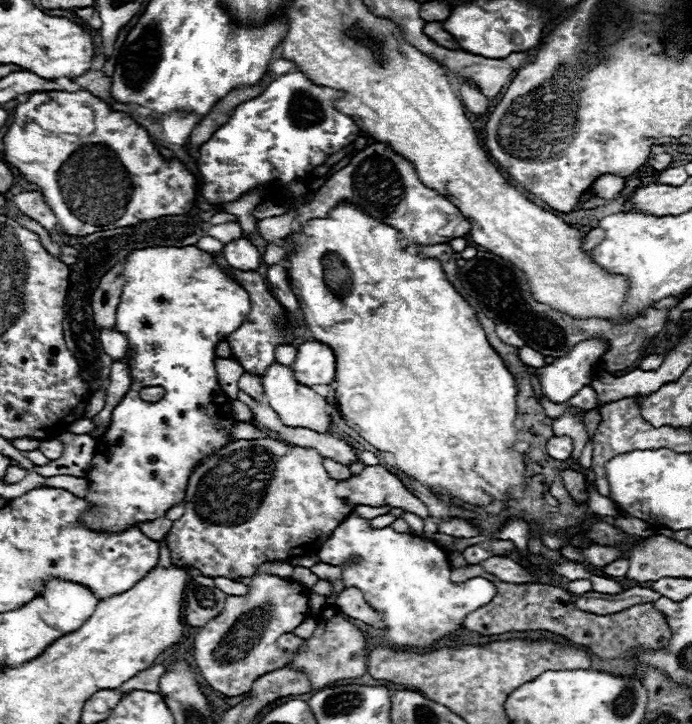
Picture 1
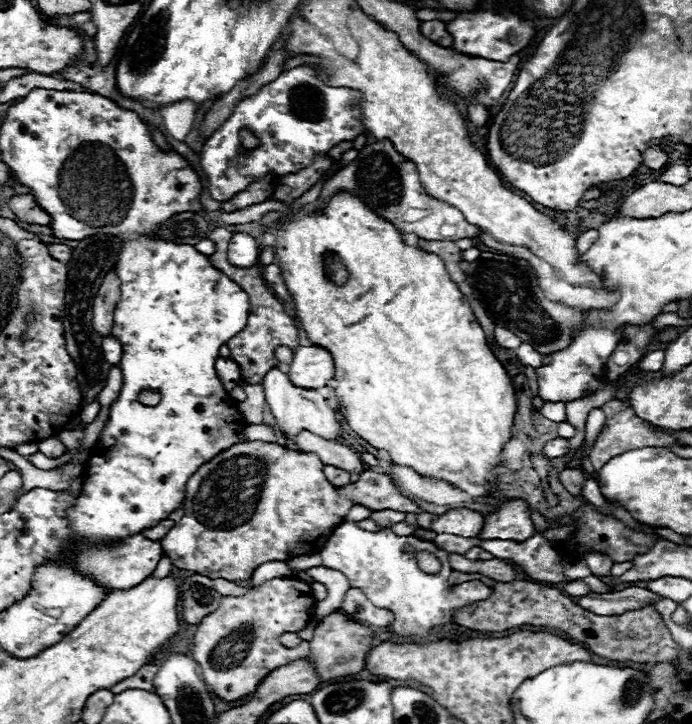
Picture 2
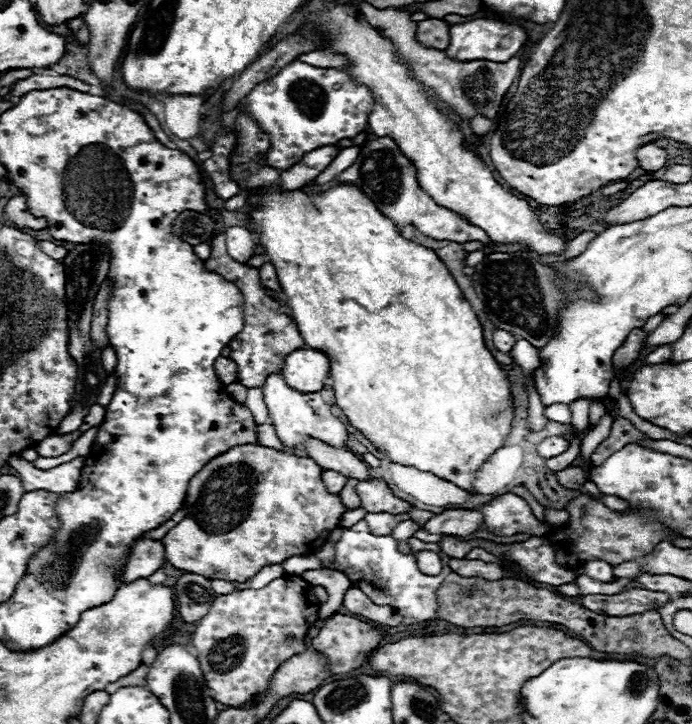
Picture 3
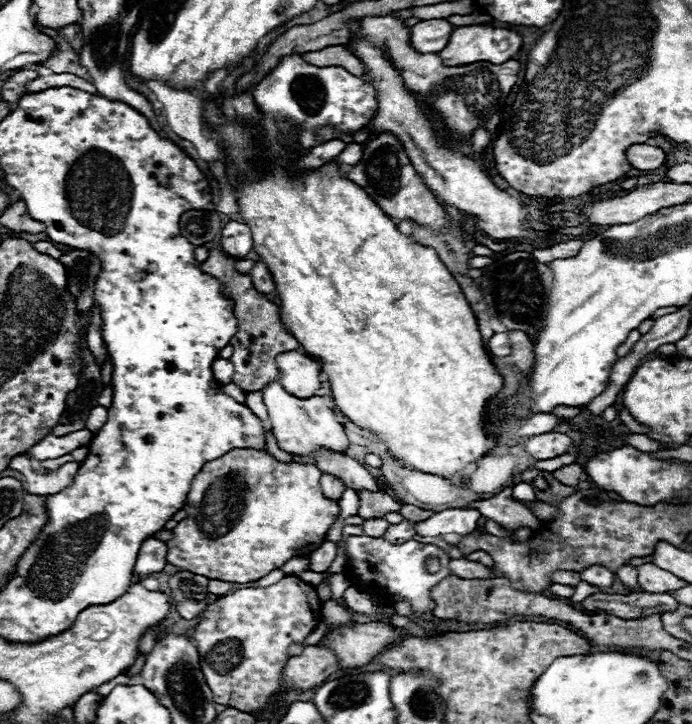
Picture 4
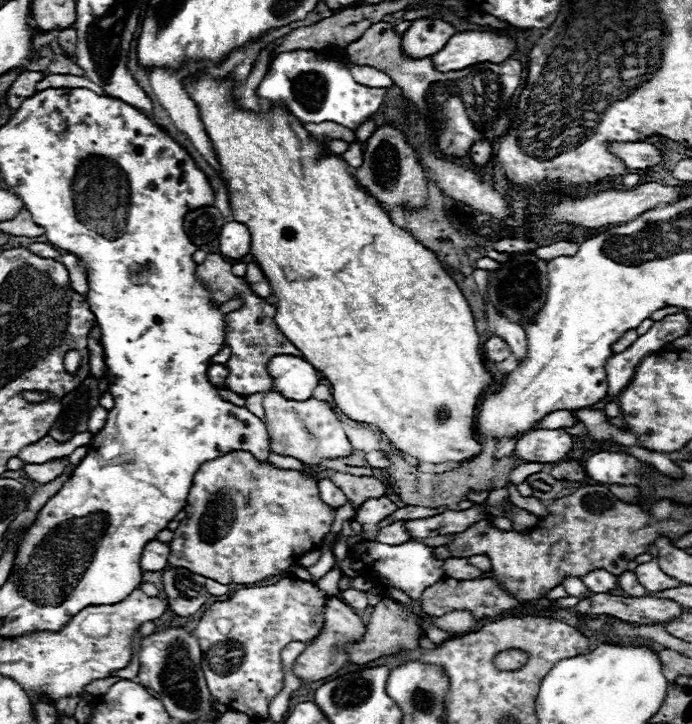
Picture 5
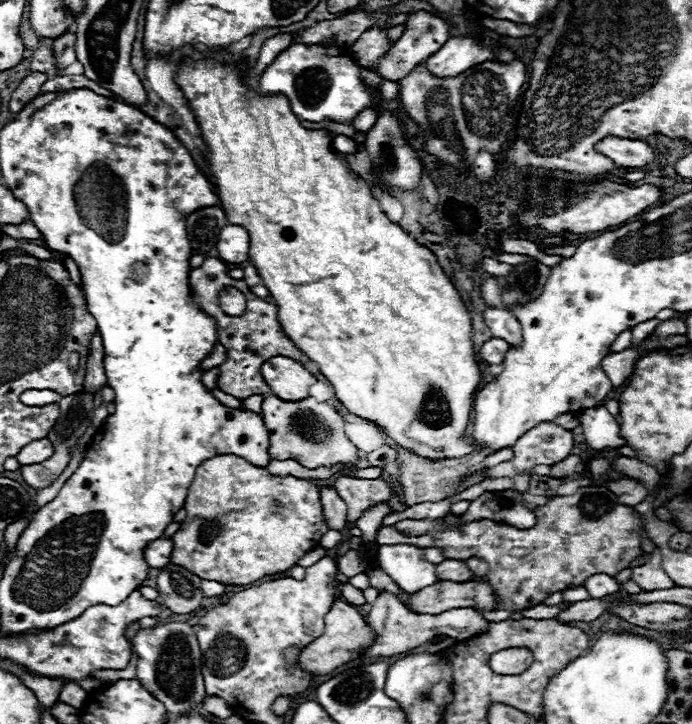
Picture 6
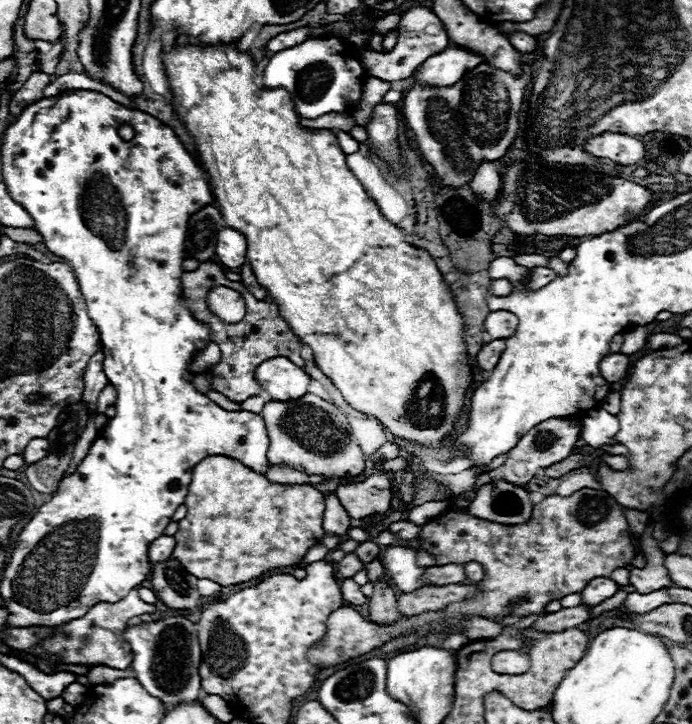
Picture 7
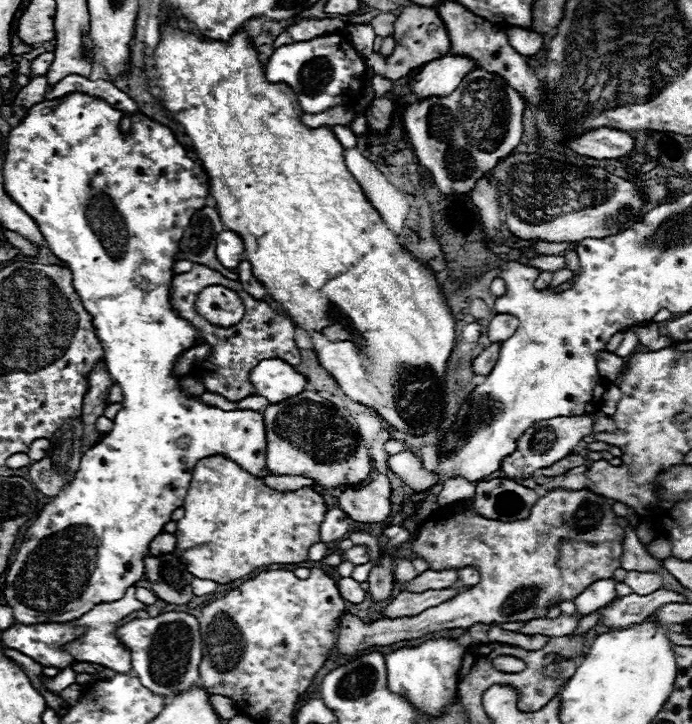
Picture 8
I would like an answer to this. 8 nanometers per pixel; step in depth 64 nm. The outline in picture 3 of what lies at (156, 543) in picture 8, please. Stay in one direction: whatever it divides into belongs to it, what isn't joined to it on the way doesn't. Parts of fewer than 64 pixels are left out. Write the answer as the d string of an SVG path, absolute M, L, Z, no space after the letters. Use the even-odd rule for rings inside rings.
M138 538L130 546L130 556L126 558L124 570L120 574L120 584L130 584L152 576L164 564L164 560L164 544L160 540Z

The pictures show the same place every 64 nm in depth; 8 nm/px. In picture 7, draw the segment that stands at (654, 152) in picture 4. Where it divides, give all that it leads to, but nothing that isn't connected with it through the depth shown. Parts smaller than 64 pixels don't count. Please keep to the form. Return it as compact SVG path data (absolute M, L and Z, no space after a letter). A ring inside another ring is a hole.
M604 132L602 136L588 140L584 144L584 148L598 158L608 158L608 160L622 164L622 166L638 164L646 156L646 148L638 138L622 136L616 132Z

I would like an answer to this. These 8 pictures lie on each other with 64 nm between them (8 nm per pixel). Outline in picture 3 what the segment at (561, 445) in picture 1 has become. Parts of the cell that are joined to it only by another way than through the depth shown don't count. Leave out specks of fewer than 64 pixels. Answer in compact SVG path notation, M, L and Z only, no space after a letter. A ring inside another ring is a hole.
M552 436L538 444L538 454L542 458L554 458L554 456L566 452L566 448L568 448L568 440L564 436Z

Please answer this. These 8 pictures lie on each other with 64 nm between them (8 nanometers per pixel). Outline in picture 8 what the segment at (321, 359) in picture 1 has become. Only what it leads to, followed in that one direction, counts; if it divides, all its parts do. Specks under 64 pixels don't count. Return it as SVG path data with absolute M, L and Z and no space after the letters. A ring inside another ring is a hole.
M280 358L262 360L250 372L250 382L256 388L256 394L264 396L270 404L294 398L302 394L308 386L308 378Z

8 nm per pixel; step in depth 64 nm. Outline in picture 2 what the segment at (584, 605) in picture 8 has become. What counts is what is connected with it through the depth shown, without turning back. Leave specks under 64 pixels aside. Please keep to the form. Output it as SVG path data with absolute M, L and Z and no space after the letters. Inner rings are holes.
M588 552L582 556L582 560L586 562L586 566L592 570L594 576L608 576L610 568L612 568L612 558L602 554L602 552Z

